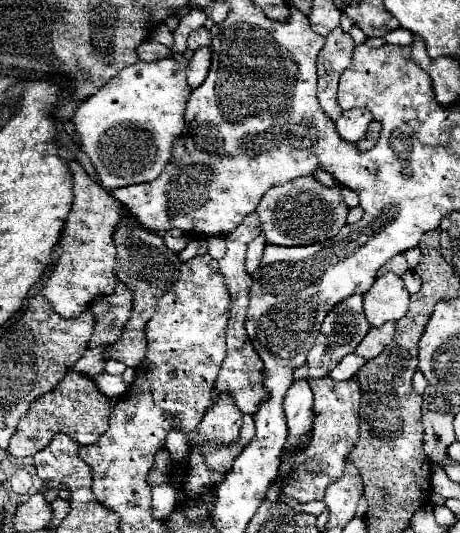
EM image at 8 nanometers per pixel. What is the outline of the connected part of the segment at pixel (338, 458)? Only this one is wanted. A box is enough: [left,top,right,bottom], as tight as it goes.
[278,378,362,504]

